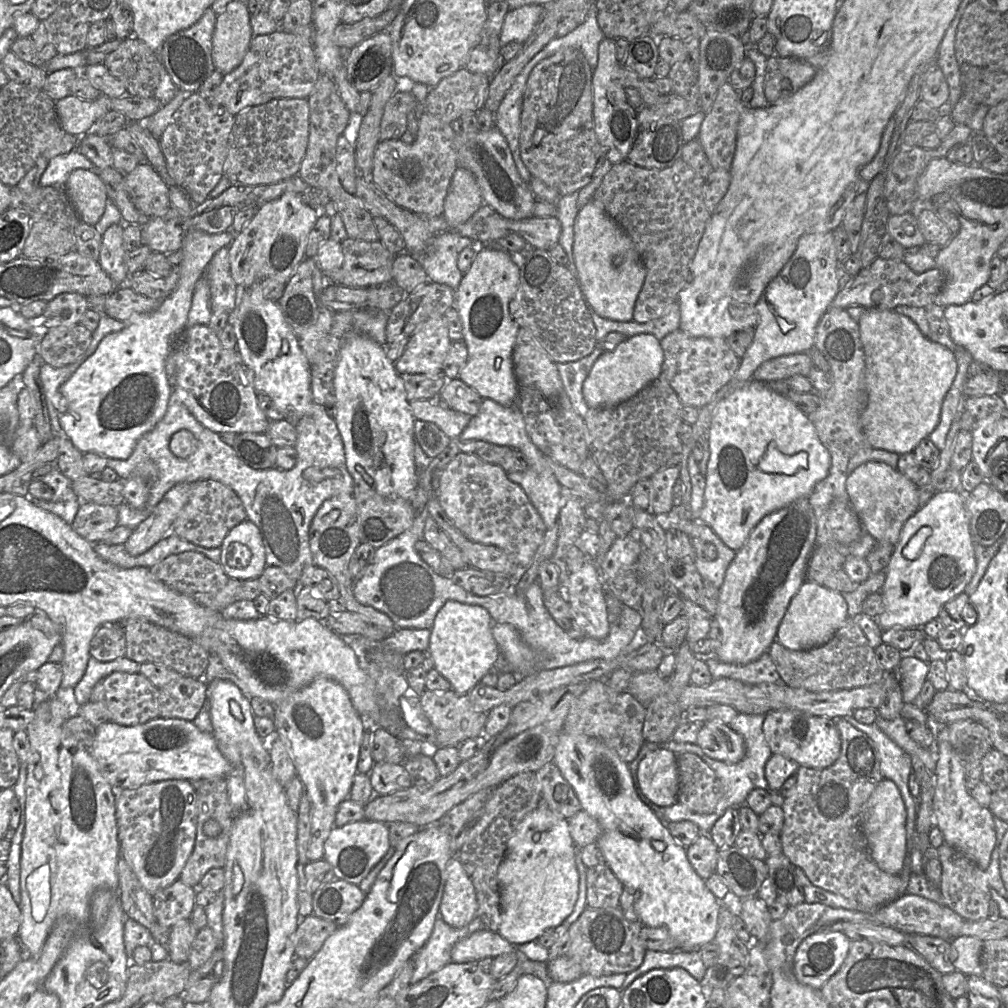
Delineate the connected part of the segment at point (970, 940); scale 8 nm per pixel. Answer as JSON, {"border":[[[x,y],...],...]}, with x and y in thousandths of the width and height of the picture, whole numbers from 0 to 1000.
{"border":[[[965,929],[943,933],[942,952],[947,961],[958,968],[974,968],[973,943],[975,934]]]}

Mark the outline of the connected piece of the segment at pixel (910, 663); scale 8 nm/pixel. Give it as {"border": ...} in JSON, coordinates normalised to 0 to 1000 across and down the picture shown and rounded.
{"border":[[[907,651],[894,654],[891,661],[891,676],[894,680],[897,697],[903,697],[908,694],[916,678],[920,675],[921,665],[921,657],[917,657]]]}

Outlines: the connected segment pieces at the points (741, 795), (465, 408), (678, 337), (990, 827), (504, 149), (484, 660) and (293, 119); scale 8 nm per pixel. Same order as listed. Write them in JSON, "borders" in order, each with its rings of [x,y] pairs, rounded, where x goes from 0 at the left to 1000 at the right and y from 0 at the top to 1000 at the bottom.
{"borders":[[[[732,707],[732,709],[724,716],[723,720],[726,724],[734,728],[739,735],[740,748],[738,752],[732,757],[719,757],[702,751],[696,743],[691,738],[686,737],[673,737],[667,733],[658,739],[652,737],[644,737],[643,745],[650,745],[655,741],[659,741],[662,744],[674,747],[688,747],[693,750],[706,764],[709,765],[710,769],[716,776],[717,781],[717,791],[714,793],[710,800],[710,803],[705,808],[691,808],[686,805],[683,801],[678,799],[676,796],[671,796],[669,799],[664,801],[654,801],[655,807],[657,807],[666,816],[671,816],[675,814],[686,814],[689,816],[695,826],[702,827],[709,815],[719,807],[719,805],[724,801],[733,802],[735,799],[740,797],[740,792],[742,788],[749,782],[755,782],[762,784],[762,776],[759,771],[759,759],[765,749],[767,748],[763,739],[760,736],[757,727],[757,718],[760,709],[758,708],[737,708]]],[[[453,374],[443,378],[436,391],[436,398],[442,404],[471,414],[476,408],[479,395]]],[[[671,326],[655,337],[659,350],[656,371],[672,391],[678,402],[695,405],[719,383],[733,364],[734,355],[724,346],[720,336],[687,334]]],[[[921,709],[921,720],[928,731],[928,742],[931,747],[929,759],[929,780],[926,791],[927,819],[930,819],[936,828],[937,836],[952,844],[961,853],[966,855],[973,863],[978,864],[983,854],[983,848],[988,839],[988,825],[985,814],[986,809],[979,801],[973,800],[958,783],[958,768],[953,752],[940,735],[940,723],[938,718],[930,717],[927,712]]],[[[489,125],[483,130],[469,132],[455,131],[450,136],[454,166],[464,168],[471,176],[480,198],[496,213],[504,217],[516,218],[528,213],[529,192],[525,183],[516,175],[501,136]]],[[[445,595],[434,608],[428,623],[425,645],[431,656],[431,663],[447,679],[447,684],[455,689],[463,688],[477,677],[485,664],[495,658],[496,644],[489,632],[489,614],[478,601],[465,600]]],[[[279,97],[245,107],[235,114],[227,134],[222,174],[230,184],[272,183],[296,173],[307,137],[304,97]]]]}

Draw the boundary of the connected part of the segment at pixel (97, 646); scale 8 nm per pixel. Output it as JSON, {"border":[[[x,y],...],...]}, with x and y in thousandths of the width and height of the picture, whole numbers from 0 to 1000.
{"border":[[[104,618],[96,623],[90,637],[89,650],[99,657],[124,651],[124,627],[119,618]]]}

